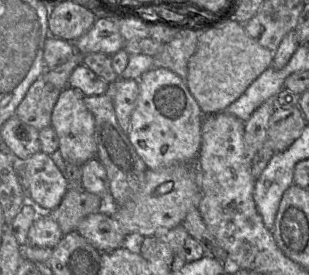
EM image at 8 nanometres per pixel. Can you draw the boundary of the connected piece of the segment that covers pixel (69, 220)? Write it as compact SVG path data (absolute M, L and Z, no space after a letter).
M68 189L60 205L51 211L63 235L74 232L87 216L100 211L102 199L85 189Z

